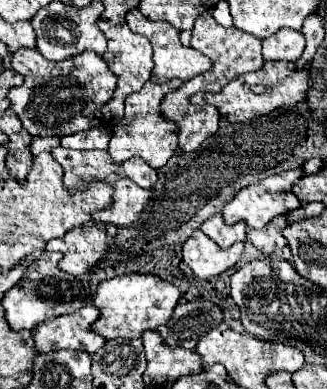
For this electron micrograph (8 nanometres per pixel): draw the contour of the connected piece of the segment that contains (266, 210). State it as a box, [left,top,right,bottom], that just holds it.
[222,169,300,229]

